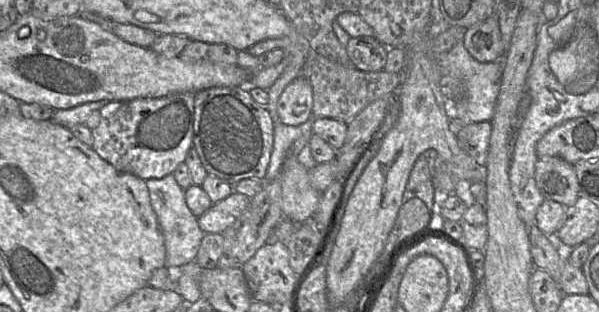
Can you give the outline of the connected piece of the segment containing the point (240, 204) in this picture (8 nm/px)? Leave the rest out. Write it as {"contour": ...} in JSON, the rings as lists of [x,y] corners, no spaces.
{"contour":[[[233,192],[220,202],[212,206],[200,217],[198,224],[200,229],[206,233],[223,233],[230,227],[249,207],[251,198]]]}

